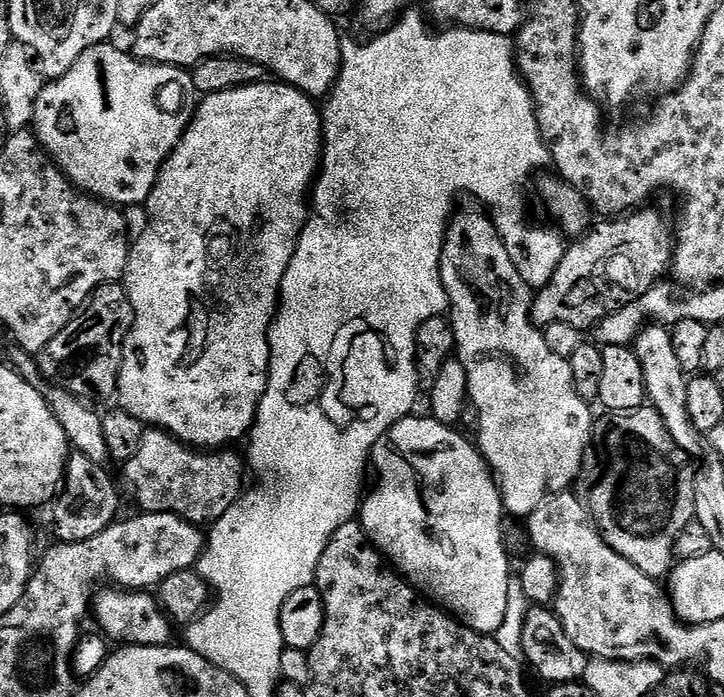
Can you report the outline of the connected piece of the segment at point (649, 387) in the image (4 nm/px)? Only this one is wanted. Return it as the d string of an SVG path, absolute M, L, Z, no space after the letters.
M655 322L639 329L634 341L636 362L640 365L640 379L644 381L644 394L647 403L659 414L666 430L670 430L670 438L689 457L696 458L700 451L705 451L705 437L690 422L690 414L686 410L686 373L674 355L672 337L669 329Z

